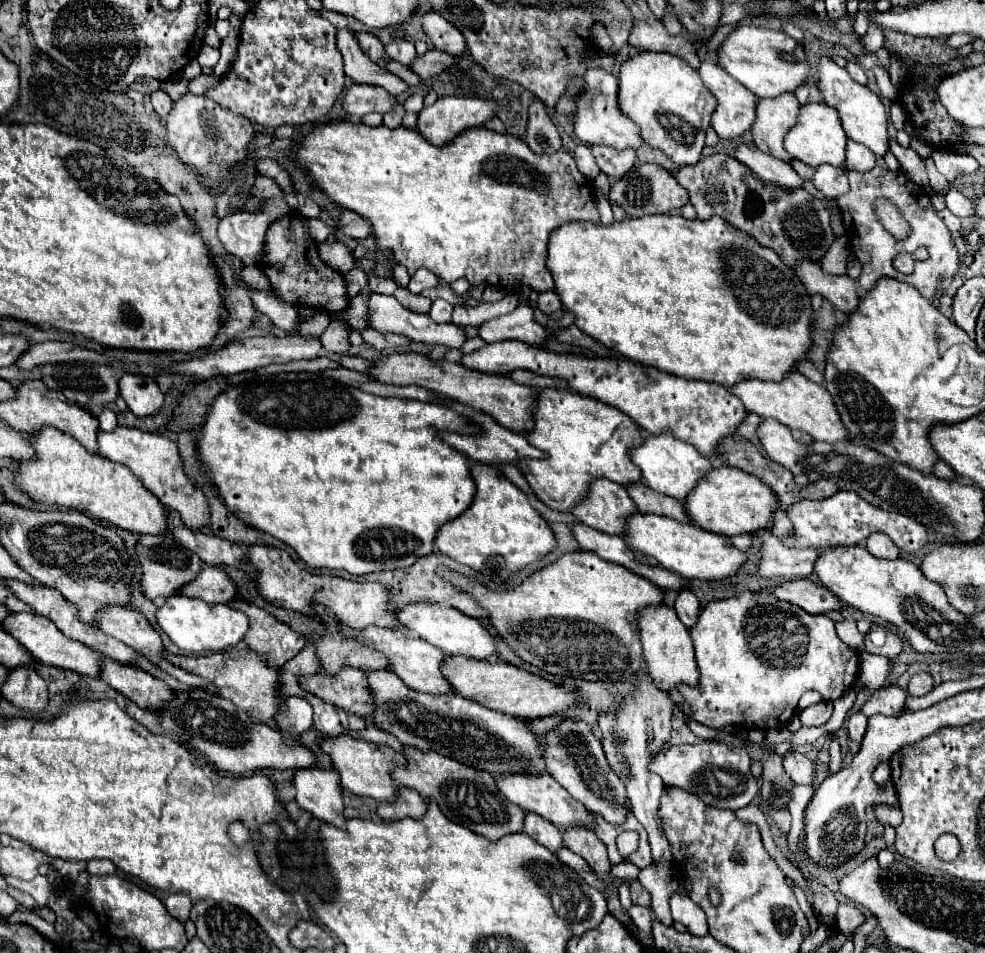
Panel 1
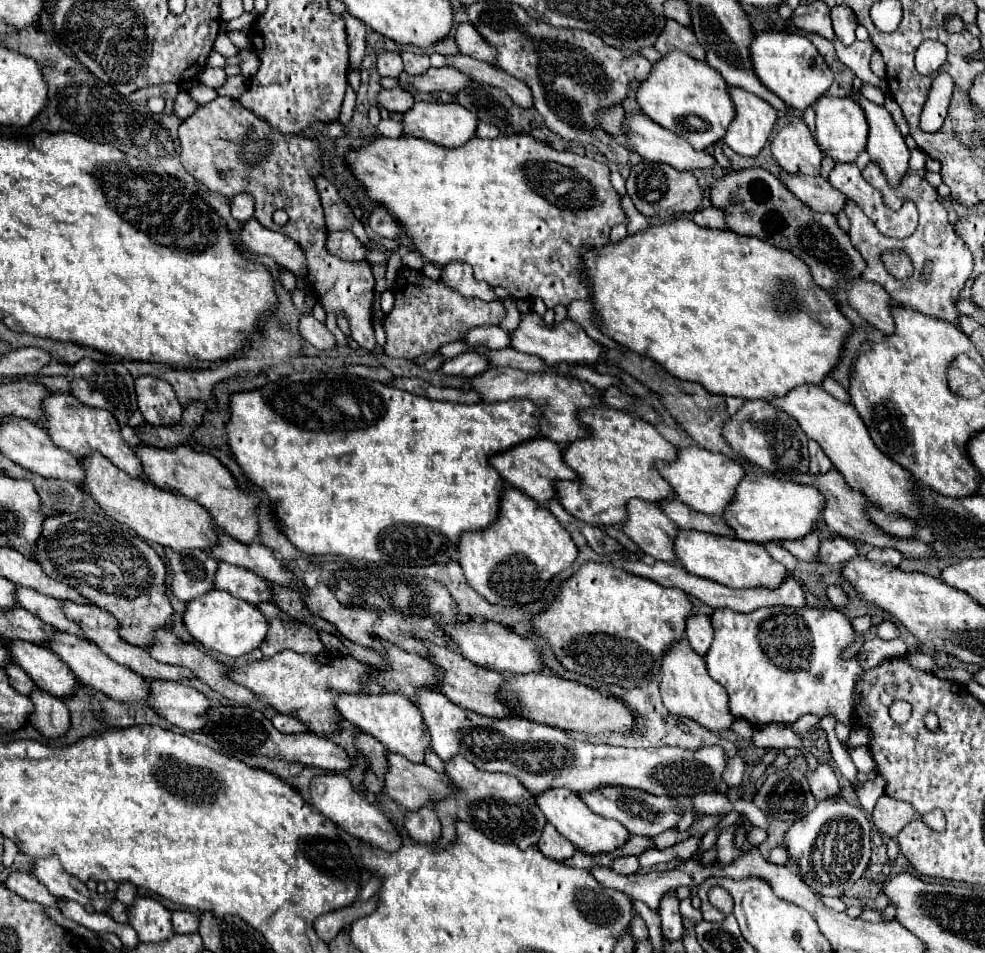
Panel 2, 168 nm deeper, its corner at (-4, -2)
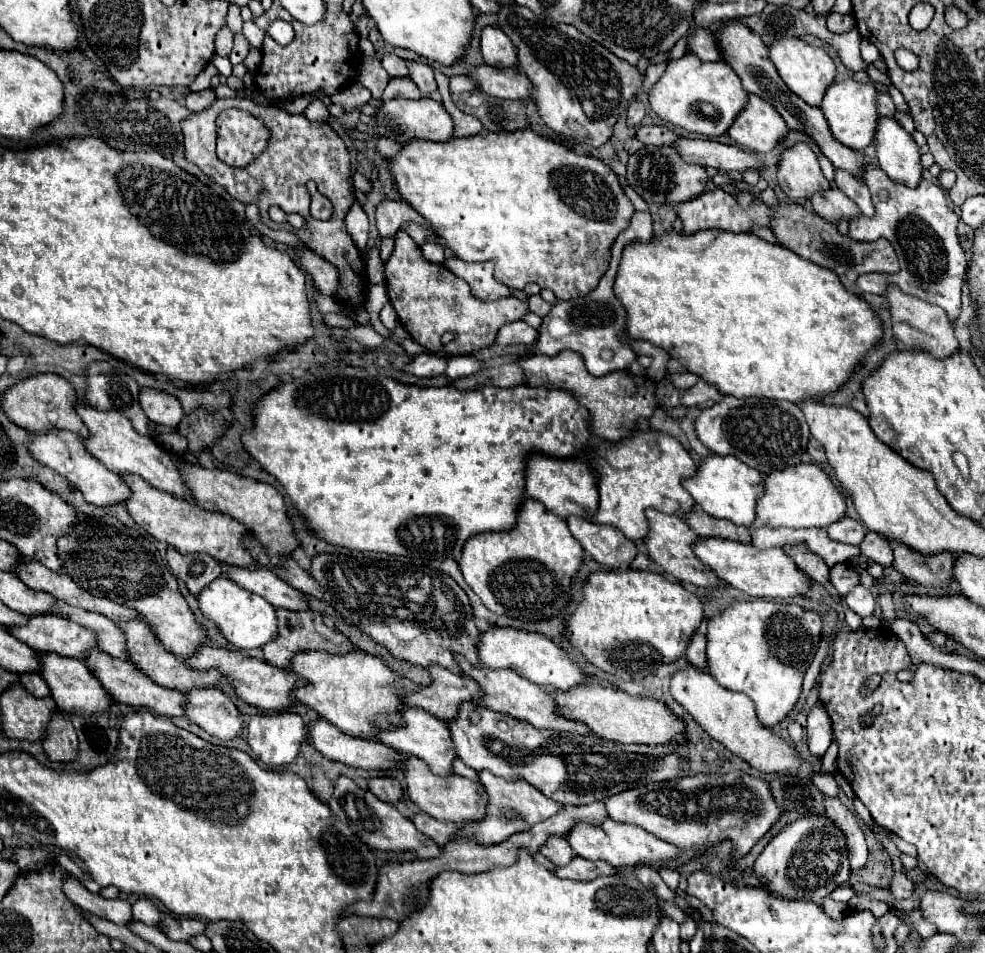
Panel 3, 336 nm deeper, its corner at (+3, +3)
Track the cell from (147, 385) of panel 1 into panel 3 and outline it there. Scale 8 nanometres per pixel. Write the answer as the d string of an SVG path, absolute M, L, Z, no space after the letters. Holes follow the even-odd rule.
M145 388L139 394L139 402L141 402L141 408L147 414L147 418L155 424L165 424L165 426L175 428L181 422L181 418L185 416L179 400L165 392Z

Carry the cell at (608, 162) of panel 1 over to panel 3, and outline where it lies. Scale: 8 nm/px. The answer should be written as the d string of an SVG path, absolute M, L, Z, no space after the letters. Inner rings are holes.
M517 4L503 6L497 14L499 28L519 48L519 70L535 84L533 98L543 122L569 138L601 146L611 140L613 126L633 100L635 88L643 86L645 76L629 62L581 34L575 26L537 18Z

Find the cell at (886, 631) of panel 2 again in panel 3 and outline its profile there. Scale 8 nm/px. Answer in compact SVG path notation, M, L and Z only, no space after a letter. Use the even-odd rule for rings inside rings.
M883 594L883 596L879 598L879 604L881 604L881 622L883 622L883 626L885 626L885 620L893 620L893 618L895 618L891 594Z

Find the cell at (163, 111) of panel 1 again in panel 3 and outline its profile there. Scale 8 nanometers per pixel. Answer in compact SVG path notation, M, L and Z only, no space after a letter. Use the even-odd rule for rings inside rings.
M207 88L207 90L203 90L203 92L193 92L193 94L189 94L187 100L185 100L185 104L189 106L191 112L201 112L201 110L209 108L215 100L217 100L217 96L215 96L213 88Z

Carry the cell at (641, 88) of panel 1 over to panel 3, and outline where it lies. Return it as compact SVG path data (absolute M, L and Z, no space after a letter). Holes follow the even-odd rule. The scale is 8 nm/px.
M685 54L683 58L669 62L665 74L649 92L649 102L661 120L673 122L693 134L717 138L731 128L739 112L747 106L749 92L729 64L703 62L695 54Z

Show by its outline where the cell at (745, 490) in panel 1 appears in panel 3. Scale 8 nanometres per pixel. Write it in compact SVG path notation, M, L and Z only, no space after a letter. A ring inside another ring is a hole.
M799 464L765 476L765 494L757 502L755 526L787 526L787 528L811 528L829 526L845 516L845 496L831 478L817 464Z

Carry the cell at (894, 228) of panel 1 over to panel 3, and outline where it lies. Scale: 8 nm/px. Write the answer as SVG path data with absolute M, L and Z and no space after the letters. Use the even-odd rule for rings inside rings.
M837 170L835 174L835 186L847 196L851 198L865 216L873 216L875 214L875 208L873 208L873 202L871 202L871 194L869 194L869 188L865 182L853 178L849 172L841 172Z

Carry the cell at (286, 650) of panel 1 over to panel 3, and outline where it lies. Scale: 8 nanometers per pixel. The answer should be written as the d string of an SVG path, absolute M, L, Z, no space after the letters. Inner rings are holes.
M277 610L277 616L279 616L279 636L277 640L273 642L267 642L263 646L263 654L265 654L265 660L277 668L283 668L283 670L289 670L291 666L291 660L295 654L299 652L309 652L309 650L325 650L329 654L347 654L351 650L357 650L351 640L339 632L339 630L333 630L329 628L325 622L323 622L323 616L319 612L313 612L313 610L307 610L305 614L297 614L297 612L289 612L289 610Z

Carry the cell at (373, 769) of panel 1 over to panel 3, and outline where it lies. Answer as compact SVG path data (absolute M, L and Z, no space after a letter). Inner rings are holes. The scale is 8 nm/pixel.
M409 756L405 760L405 778L407 778L407 792L409 798L429 816L441 820L441 822L455 822L455 824L469 824L485 818L485 804L487 804L487 792L479 782L471 782L463 776L449 776L441 778L429 770L429 766Z

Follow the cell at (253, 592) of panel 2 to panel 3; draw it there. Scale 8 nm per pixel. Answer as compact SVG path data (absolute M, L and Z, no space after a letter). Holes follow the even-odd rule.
M227 566L227 576L237 582L239 586L245 586L247 590L263 596L267 602L271 602L275 608L285 608L291 612L303 612L309 610L307 598L297 588L283 582L279 576L275 576L267 568L233 568Z

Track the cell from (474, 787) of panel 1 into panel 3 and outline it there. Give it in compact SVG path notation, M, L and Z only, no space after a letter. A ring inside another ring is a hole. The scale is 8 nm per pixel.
M485 770L479 772L479 778L481 778L481 784L485 786L487 794L489 794L487 816L481 822L465 824L463 834L457 840L477 838L477 842L481 842L481 844L497 844L497 842L503 842L505 838L509 838L515 832L529 830L537 822L555 816L563 808L561 804L545 798L545 794L541 794L537 788L533 788L525 780L505 780L505 778L499 778L499 776L495 776L491 772L485 772Z

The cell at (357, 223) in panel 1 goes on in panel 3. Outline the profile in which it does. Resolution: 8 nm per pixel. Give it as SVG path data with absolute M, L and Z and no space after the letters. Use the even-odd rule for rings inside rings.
M383 200L377 206L377 228L381 232L381 236L395 236L395 232L401 228L403 222L419 222L421 226L431 230L431 224L417 212L413 210L413 206L409 206L407 202L393 202L393 200Z

